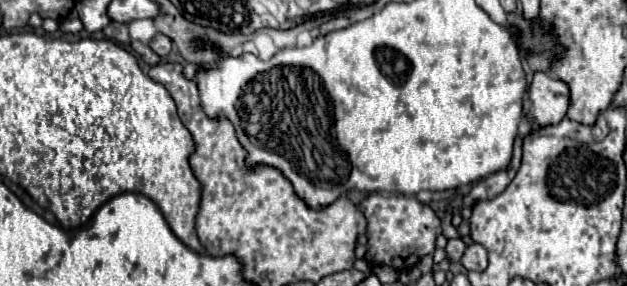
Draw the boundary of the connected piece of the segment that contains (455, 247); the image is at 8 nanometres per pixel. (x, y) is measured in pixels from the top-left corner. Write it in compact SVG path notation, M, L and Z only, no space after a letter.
M455 238L455 240L449 240L447 246L445 246L445 252L447 252L447 260L449 262L457 262L457 258L461 258L461 254L465 252L465 242Z

